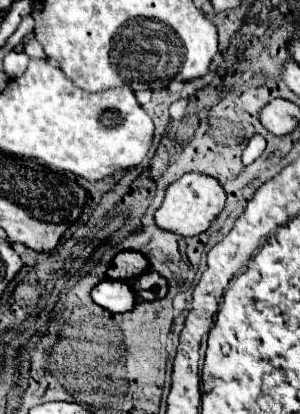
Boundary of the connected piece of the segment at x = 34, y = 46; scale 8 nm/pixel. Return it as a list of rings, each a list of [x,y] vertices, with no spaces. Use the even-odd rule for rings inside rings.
[[[27,34],[27,36],[23,38],[23,42],[25,42],[25,54],[27,54],[27,56],[47,56],[47,54],[43,54],[43,48],[41,48],[41,44],[33,38],[33,34]]]

